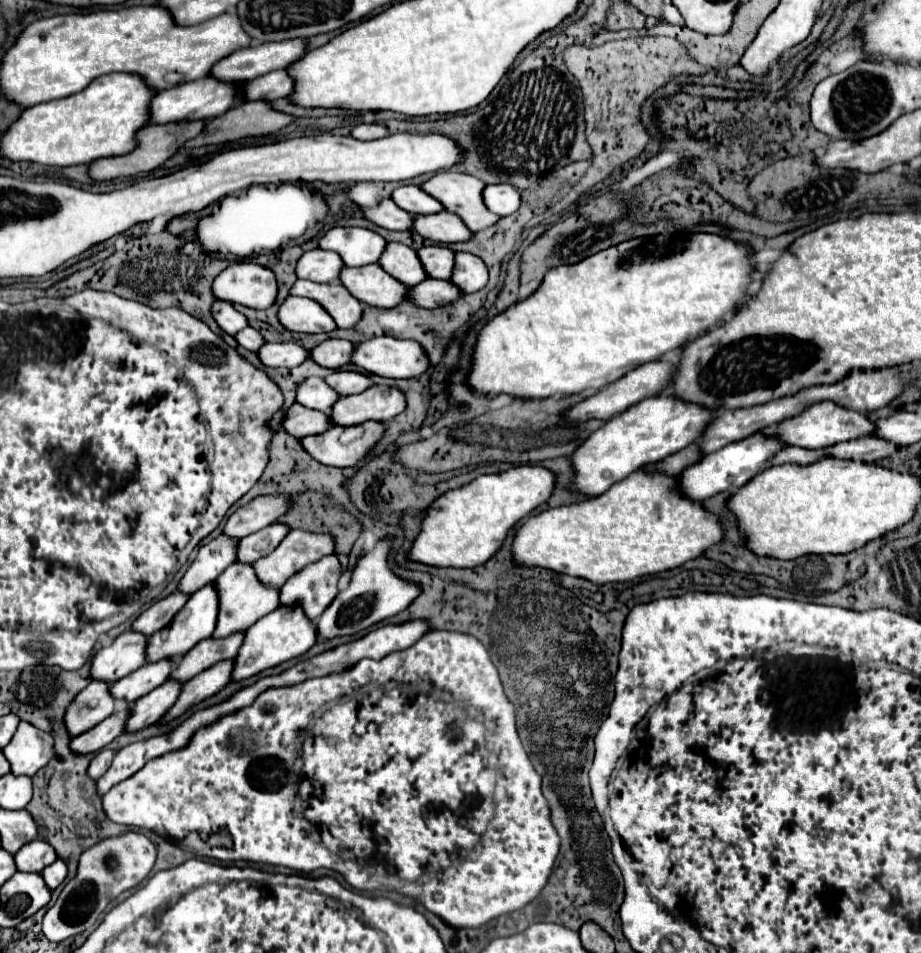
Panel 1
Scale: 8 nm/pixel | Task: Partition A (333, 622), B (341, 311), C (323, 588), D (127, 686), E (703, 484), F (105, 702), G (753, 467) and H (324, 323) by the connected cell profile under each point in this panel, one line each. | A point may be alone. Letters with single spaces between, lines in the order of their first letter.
A
B
C
D
E G
F
H

